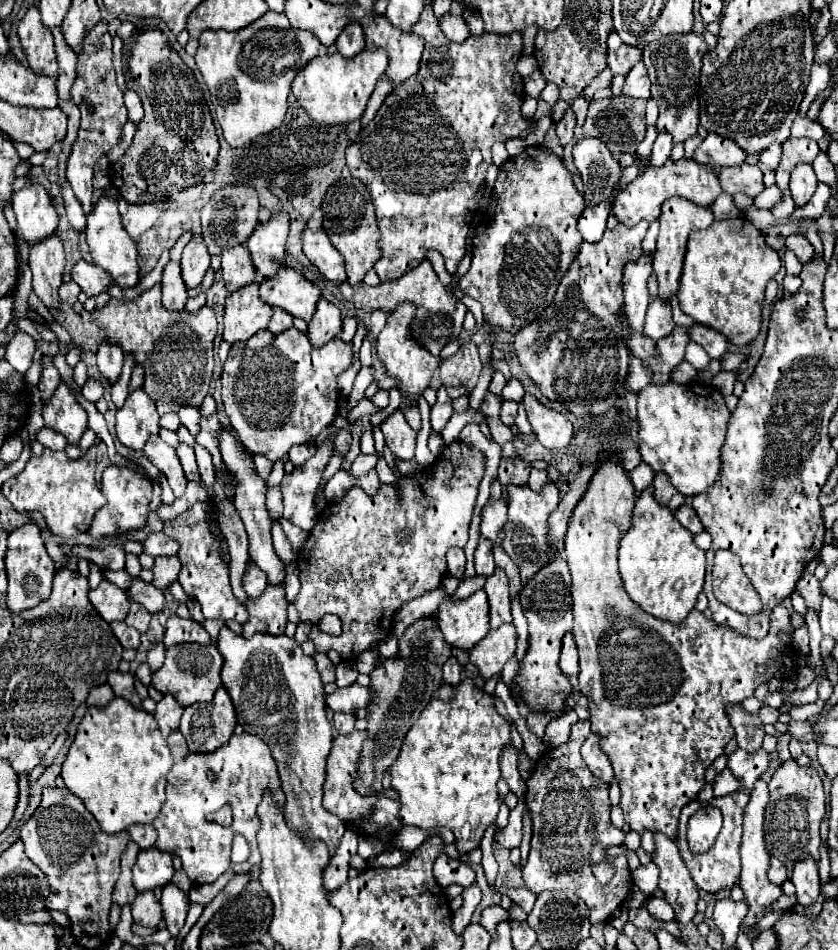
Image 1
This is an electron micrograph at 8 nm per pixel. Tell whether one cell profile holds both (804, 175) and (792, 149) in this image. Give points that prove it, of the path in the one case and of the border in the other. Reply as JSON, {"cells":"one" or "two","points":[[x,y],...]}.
{"cells":"two","points":[[789,188],[790,176],[791,173],[795,170],[795,167],[801,163],[812,165]]}

